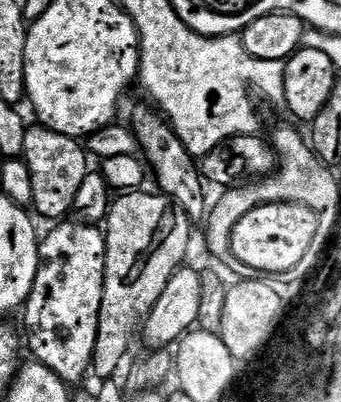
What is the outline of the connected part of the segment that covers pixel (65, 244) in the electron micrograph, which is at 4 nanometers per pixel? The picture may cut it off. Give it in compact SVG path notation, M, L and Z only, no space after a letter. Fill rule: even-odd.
M64 220L48 235L40 238L40 267L34 276L34 288L22 307L24 326L28 329L26 346L32 349L31 357L41 362L54 376L69 384L89 377L94 356L94 344L98 340L98 316L102 308L104 273L106 272L105 231L99 225L79 220Z

